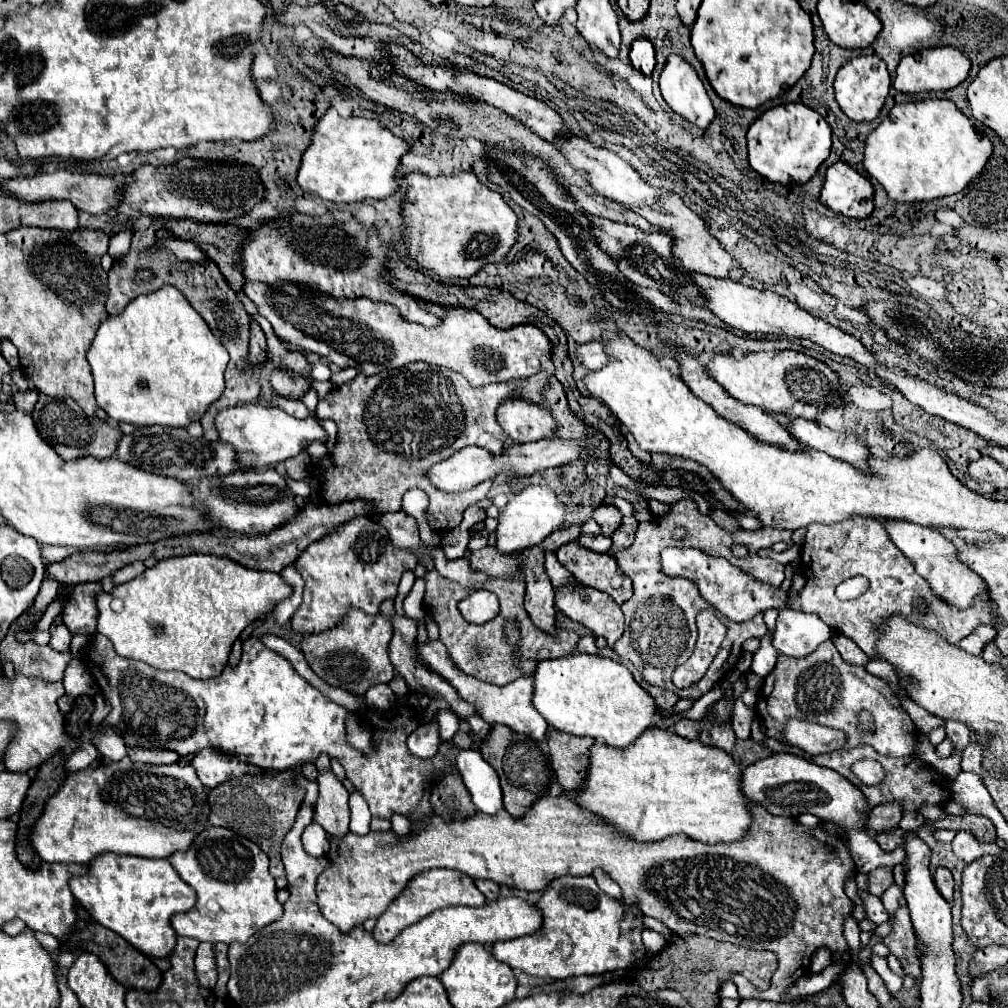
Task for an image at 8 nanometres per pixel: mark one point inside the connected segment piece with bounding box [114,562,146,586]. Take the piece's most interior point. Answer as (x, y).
(137, 568)

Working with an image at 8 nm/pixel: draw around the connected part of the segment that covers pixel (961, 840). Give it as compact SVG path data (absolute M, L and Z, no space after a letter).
M956 832L956 838L952 840L952 852L956 858L970 864L984 854L998 854L1002 852L1002 848L998 848L996 844L980 844L970 832Z

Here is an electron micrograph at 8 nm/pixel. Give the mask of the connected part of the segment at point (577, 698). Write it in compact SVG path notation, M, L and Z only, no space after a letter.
M570 654L556 660L540 660L534 672L534 694L532 694L534 708L544 716L544 720L566 734L574 736L592 736L596 740L606 742L608 746L624 748L634 742L646 728L654 728L662 716L658 716L658 708L652 696L636 684L630 670L624 668L620 662L604 656L590 656L590 654Z

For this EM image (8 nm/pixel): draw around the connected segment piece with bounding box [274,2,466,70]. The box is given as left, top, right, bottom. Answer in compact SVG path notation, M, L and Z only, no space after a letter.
M290 2L288 4L288 8L284 10L284 12L280 12L280 14L274 14L274 18L280 22L280 24L284 24L284 26L298 26L298 24L304 24L304 26L308 26L312 32L314 32L314 36L318 36L320 40L324 40L324 44L326 46L332 46L334 50L338 50L340 54L344 54L344 56L358 56L358 58L368 58L368 60L382 60L382 62L386 62L386 58L382 56L382 52L378 50L380 48L380 42L382 40L394 40L394 42L398 42L401 46L406 46L408 50L412 50L412 53L424 62L424 64L440 64L441 66L450 66L452 70L466 70L466 68L460 68L460 66L454 66L454 64L450 64L448 60L444 60L444 58L438 58L438 56L434 56L432 52L428 52L428 50L424 50L420 44L416 44L416 42L412 42L410 38L406 38L406 36L402 36L396 28L392 28L392 26L384 26L384 24L372 24L372 22L364 22L362 26L358 26L358 28L354 28L354 24L350 24L350 26L344 26L344 24L338 24L338 20L334 20L334 18L330 18L328 16L328 12L322 8L322 4L314 4L314 6L308 6L308 8L302 8L302 6L298 6L298 4L294 4L294 2Z

